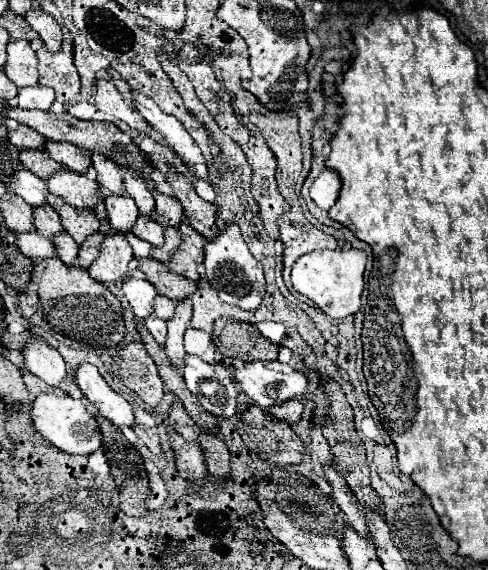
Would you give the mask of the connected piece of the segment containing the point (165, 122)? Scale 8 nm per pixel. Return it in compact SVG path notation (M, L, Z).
M132 90L132 98L134 98L136 110L166 138L166 142L176 150L176 154L182 160L188 160L194 164L194 174L202 180L208 180L208 170L206 170L206 162L202 158L202 152L194 144L194 140L190 138L190 134L184 130L184 126L174 116L164 114L156 106L156 102L150 100L148 96L144 96L142 92Z

